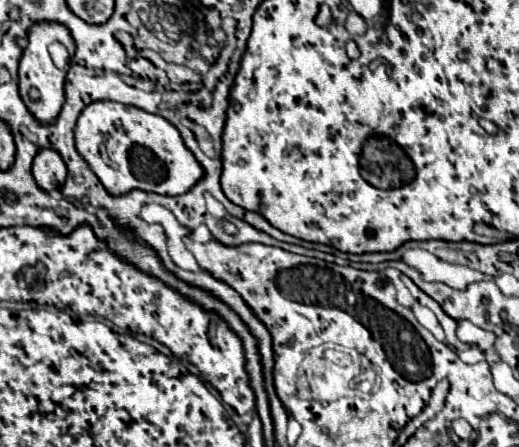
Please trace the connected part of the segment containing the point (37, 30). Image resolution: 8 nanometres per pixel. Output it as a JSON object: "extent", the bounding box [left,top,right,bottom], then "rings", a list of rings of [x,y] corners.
{"extent":[20,20,76,122],"rings":[[[44,20],[36,22],[36,24],[32,24],[32,28],[28,32],[28,46],[24,48],[22,58],[20,58],[20,96],[22,96],[24,104],[28,106],[28,110],[40,122],[52,122],[58,116],[58,112],[62,110],[62,104],[64,104],[66,70],[58,70],[48,56],[48,44],[52,44],[56,40],[64,42],[68,46],[68,50],[76,50],[74,38],[64,24],[44,22]]]}

